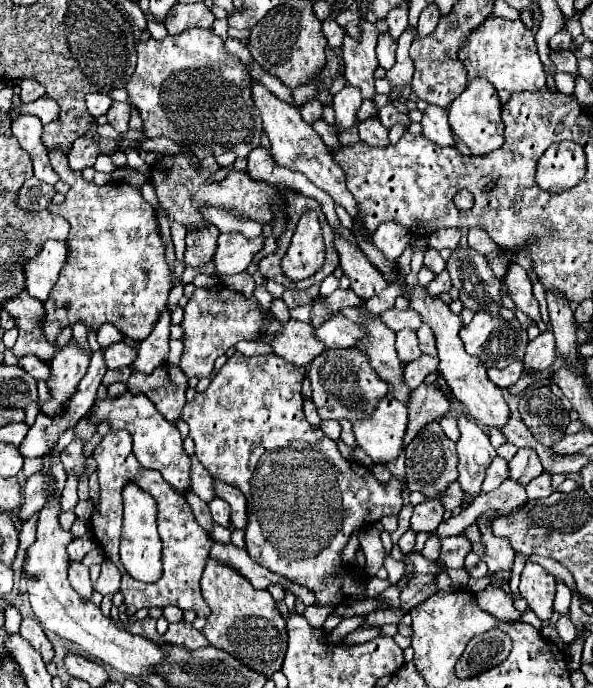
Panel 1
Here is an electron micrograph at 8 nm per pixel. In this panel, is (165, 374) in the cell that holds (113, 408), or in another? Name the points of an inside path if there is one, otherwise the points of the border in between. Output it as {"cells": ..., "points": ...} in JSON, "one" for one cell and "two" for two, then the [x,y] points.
{"cells":"two","points":[[128,391],[133,394],[144,394],[146,397],[149,397],[150,401],[156,406],[156,409],[164,416],[164,419],[176,424]]}

